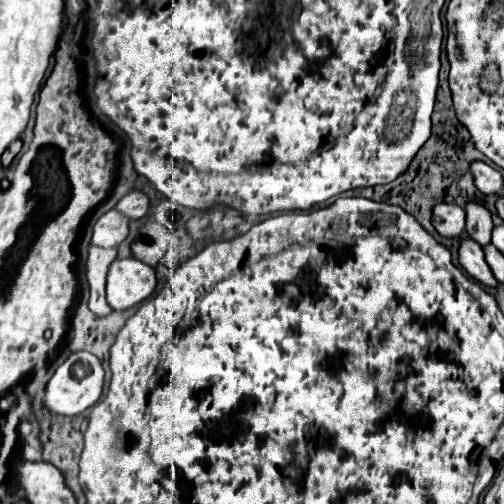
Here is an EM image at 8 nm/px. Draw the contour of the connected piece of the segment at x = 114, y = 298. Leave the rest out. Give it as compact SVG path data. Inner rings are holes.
M136 258L114 260L108 272L106 298L114 310L128 310L156 290L156 270Z

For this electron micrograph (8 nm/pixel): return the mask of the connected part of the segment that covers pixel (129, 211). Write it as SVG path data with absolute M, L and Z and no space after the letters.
M128 192L118 204L116 204L116 210L122 212L124 216L128 218L144 218L148 214L148 208L150 208L150 200L144 192Z

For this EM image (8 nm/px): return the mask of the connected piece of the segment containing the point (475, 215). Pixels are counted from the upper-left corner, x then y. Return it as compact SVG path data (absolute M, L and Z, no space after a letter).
M476 202L466 204L466 232L472 240L476 240L480 246L492 242L492 218L490 212Z

